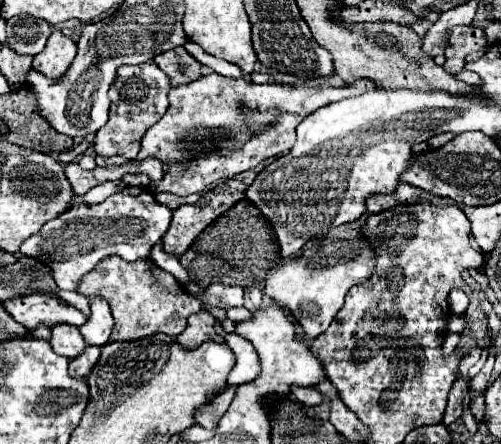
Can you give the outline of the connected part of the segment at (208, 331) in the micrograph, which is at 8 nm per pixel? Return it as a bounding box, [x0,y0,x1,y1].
[177,309,225,349]

